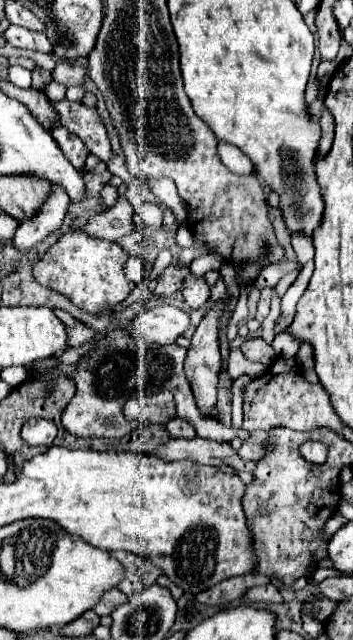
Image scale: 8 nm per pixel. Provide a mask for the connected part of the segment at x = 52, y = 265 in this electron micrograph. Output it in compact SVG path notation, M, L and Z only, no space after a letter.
M72 231L62 235L34 265L34 279L42 287L68 297L78 309L92 315L102 315L110 313L132 291L132 281L124 275L126 259L128 253L118 243L90 237L84 231Z

